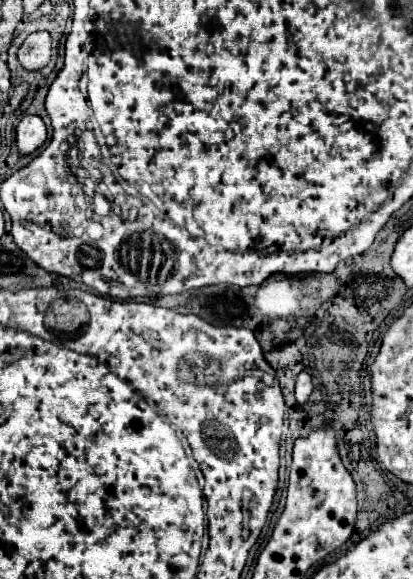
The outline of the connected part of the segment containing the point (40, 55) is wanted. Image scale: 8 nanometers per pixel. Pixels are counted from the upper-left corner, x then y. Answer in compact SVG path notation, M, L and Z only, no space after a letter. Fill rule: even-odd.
M33 32L19 46L17 58L25 70L41 70L51 60L51 36L49 32Z

